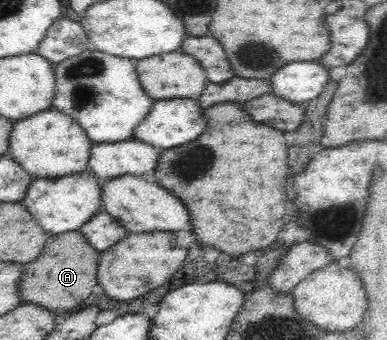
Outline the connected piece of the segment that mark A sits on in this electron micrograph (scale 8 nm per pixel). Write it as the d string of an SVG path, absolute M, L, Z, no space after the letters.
M80 230L53 235L36 261L28 265L24 263L26 269L22 269L22 277L18 281L20 299L56 313L76 309L76 305L84 301L96 285L96 265L100 257L84 239Z

